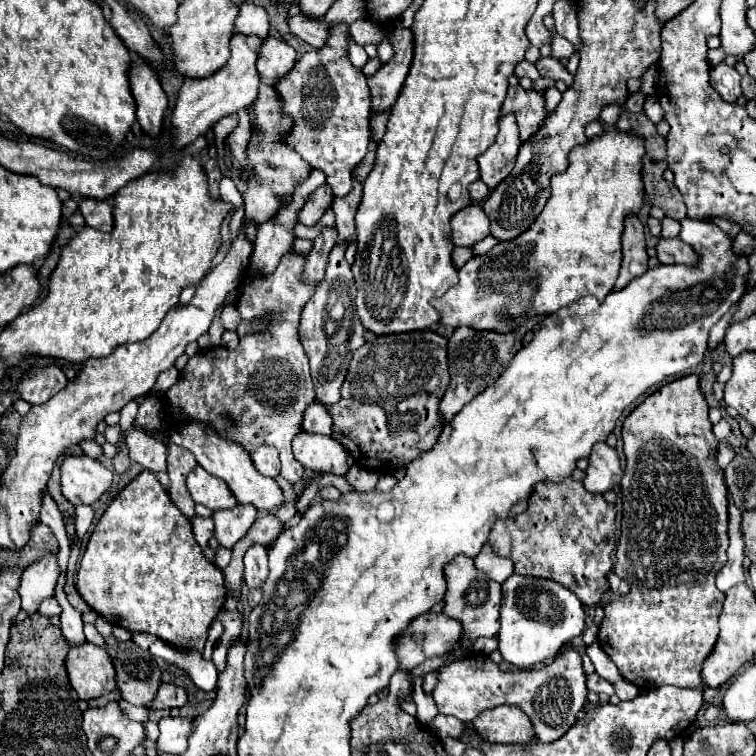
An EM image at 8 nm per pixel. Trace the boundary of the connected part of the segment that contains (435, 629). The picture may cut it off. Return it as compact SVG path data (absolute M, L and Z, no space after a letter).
M428 612L418 616L396 644L400 670L412 670L426 658L442 656L454 650L460 644L462 634L462 624L456 618L444 616L442 612Z

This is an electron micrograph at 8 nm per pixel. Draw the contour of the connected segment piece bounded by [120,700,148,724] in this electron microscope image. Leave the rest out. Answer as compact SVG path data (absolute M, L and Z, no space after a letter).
M120 700L120 706L122 706L122 710L128 714L128 718L132 718L132 720L136 720L136 722L140 722L140 724L144 724L144 722L148 720L148 708L132 706L132 704L124 702L124 700Z

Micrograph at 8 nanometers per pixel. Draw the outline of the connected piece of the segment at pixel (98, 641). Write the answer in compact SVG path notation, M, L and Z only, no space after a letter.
M84 624L84 634L87 642L94 643L102 648L106 648L106 642L96 630L94 624Z

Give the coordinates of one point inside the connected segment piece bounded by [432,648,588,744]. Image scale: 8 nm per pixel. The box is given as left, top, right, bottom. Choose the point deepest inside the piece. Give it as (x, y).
(551, 697)

